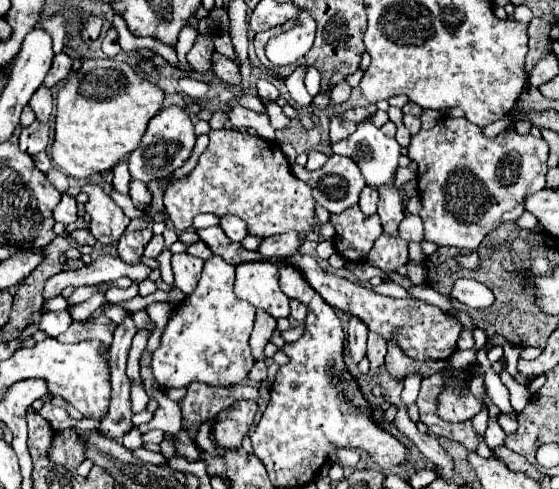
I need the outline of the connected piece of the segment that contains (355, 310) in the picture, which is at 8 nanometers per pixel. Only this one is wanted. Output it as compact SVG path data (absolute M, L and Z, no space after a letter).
M295 253L289 257L289 263L293 263L295 267L299 267L305 275L305 279L309 281L309 285L333 307L339 309L347 315L353 315L357 319L361 319L369 331L381 335L385 341L395 341L397 347L411 359L417 361L445 361L453 355L453 351L457 349L457 337L461 331L461 323L457 319L447 317L439 307L417 301L417 299L391 299L391 297L383 297L373 293L369 287L363 287L359 283L353 283L345 277L327 273L319 267L319 263L311 257L311 255L301 255Z

